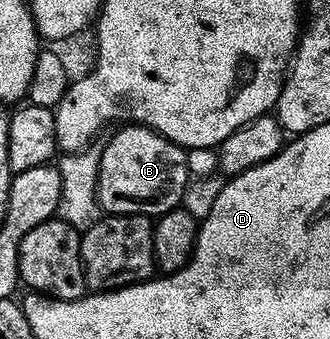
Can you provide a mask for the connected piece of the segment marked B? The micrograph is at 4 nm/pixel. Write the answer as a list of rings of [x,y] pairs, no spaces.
[[[129,122],[124,126],[126,128],[119,129],[100,151],[97,200],[102,213],[122,216],[136,212],[170,212],[184,201],[181,199],[191,182],[186,149],[143,124]]]

